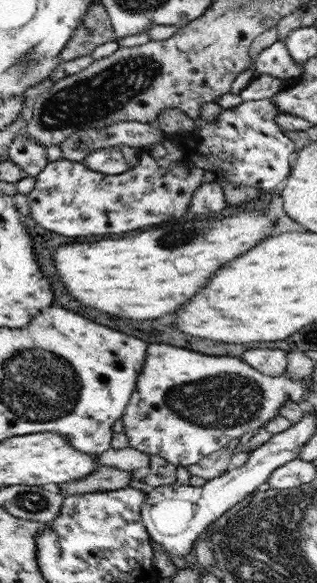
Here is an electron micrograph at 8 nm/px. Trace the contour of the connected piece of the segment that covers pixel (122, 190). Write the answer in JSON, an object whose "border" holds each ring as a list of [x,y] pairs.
{"border":[[[261,98],[258,100],[242,101],[239,105],[228,109],[221,109],[212,122],[199,121],[199,125],[191,130],[189,133],[176,135],[169,134],[166,139],[162,140],[164,148],[150,148],[149,146],[144,149],[138,158],[138,166],[122,172],[118,175],[104,175],[96,173],[90,169],[86,169],[80,162],[69,161],[66,159],[58,159],[55,162],[47,162],[46,167],[34,177],[34,188],[26,194],[26,201],[28,202],[28,216],[32,218],[32,221],[42,229],[48,230],[54,234],[60,234],[60,236],[106,236],[106,234],[133,234],[134,232],[145,231],[149,228],[154,228],[156,225],[164,223],[169,219],[177,219],[180,216],[186,214],[186,210],[189,210],[190,200],[194,190],[198,189],[200,185],[204,183],[217,183],[220,186],[226,184],[239,186],[245,185],[258,189],[260,192],[267,192],[274,188],[279,182],[282,182],[290,172],[291,162],[294,159],[295,149],[294,143],[286,138],[279,129],[279,126],[275,123],[275,118],[279,112],[275,109],[273,102],[269,98]]]}

